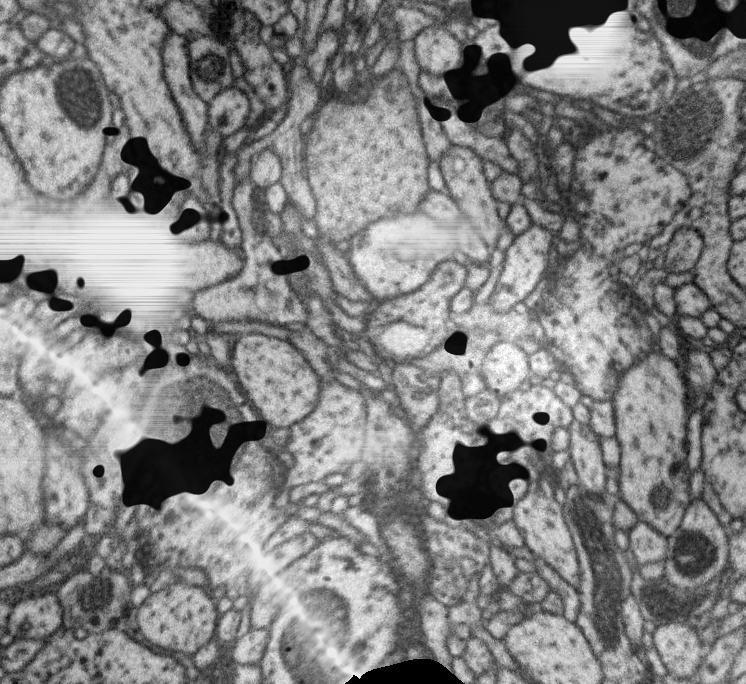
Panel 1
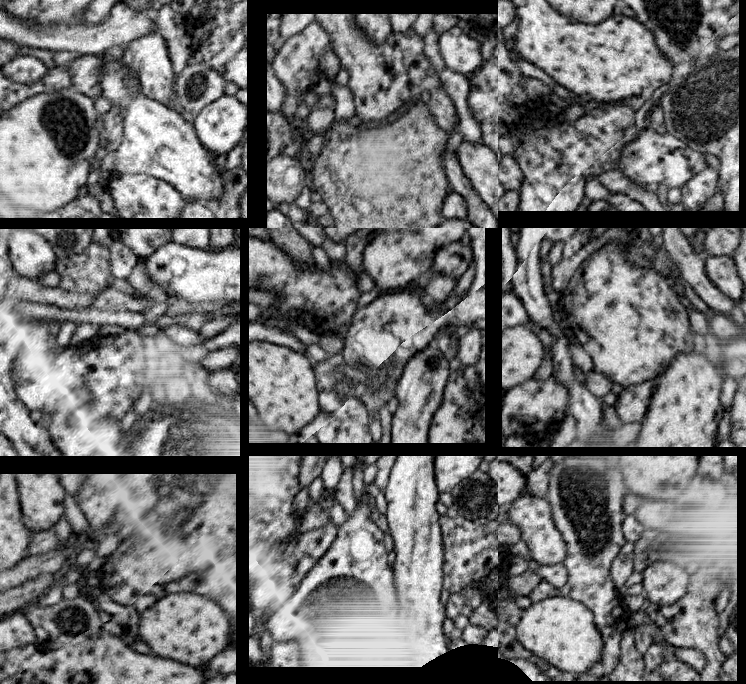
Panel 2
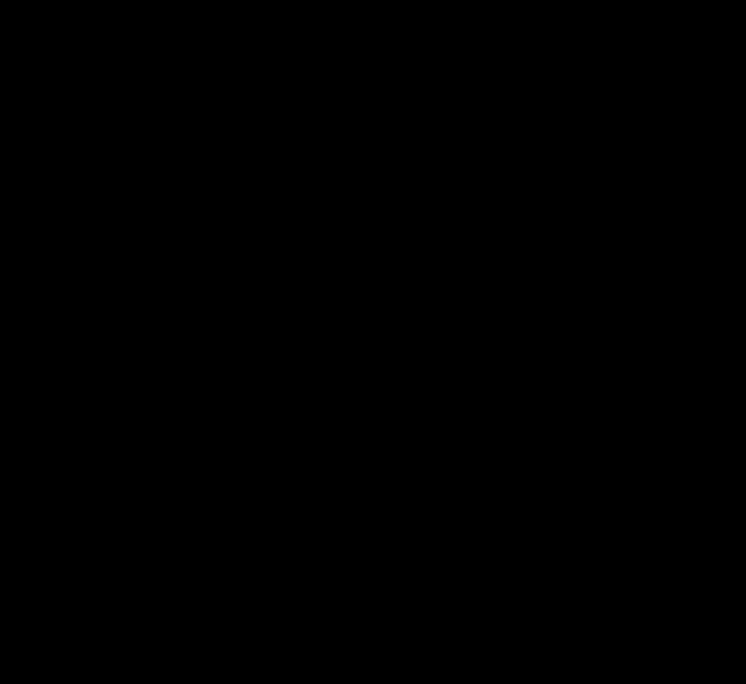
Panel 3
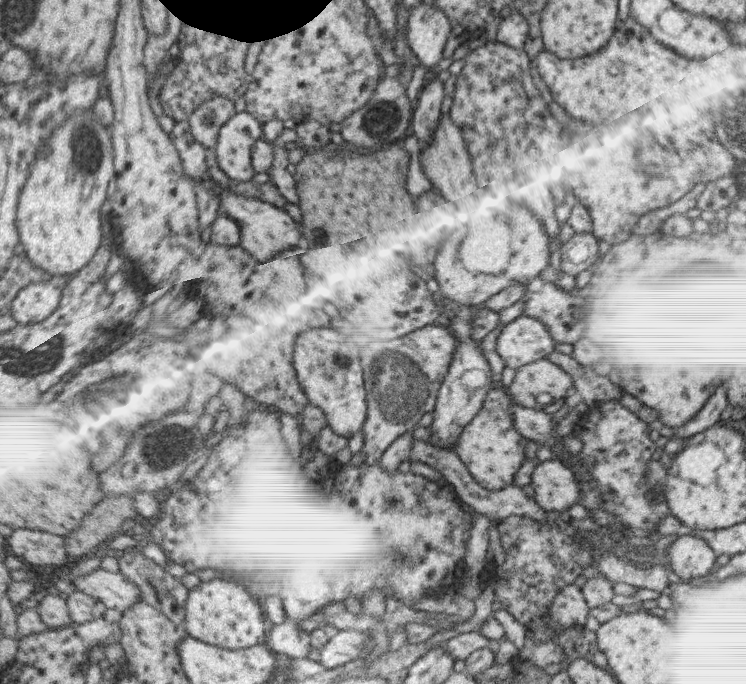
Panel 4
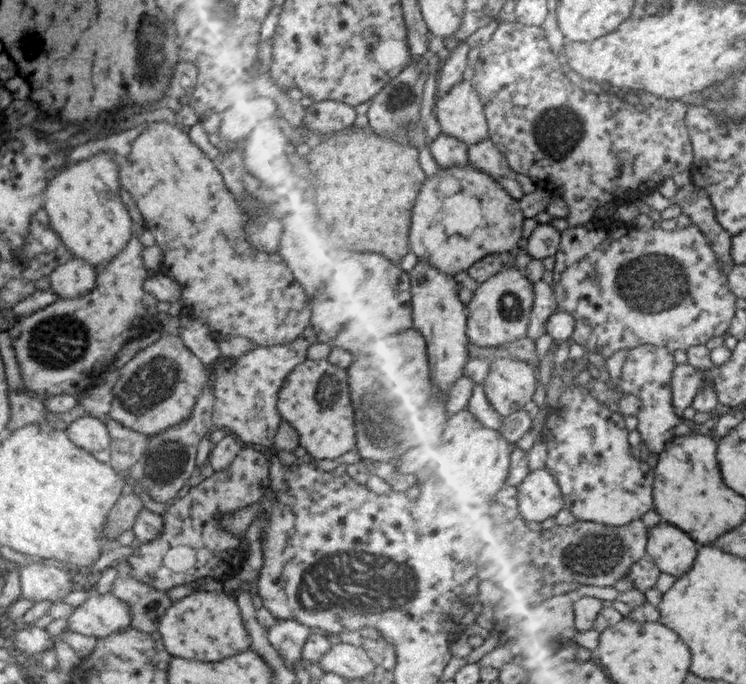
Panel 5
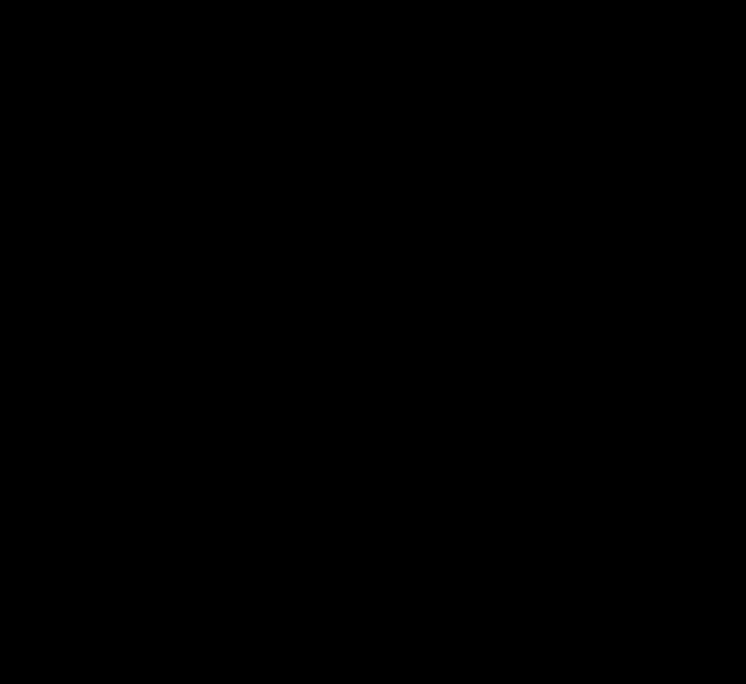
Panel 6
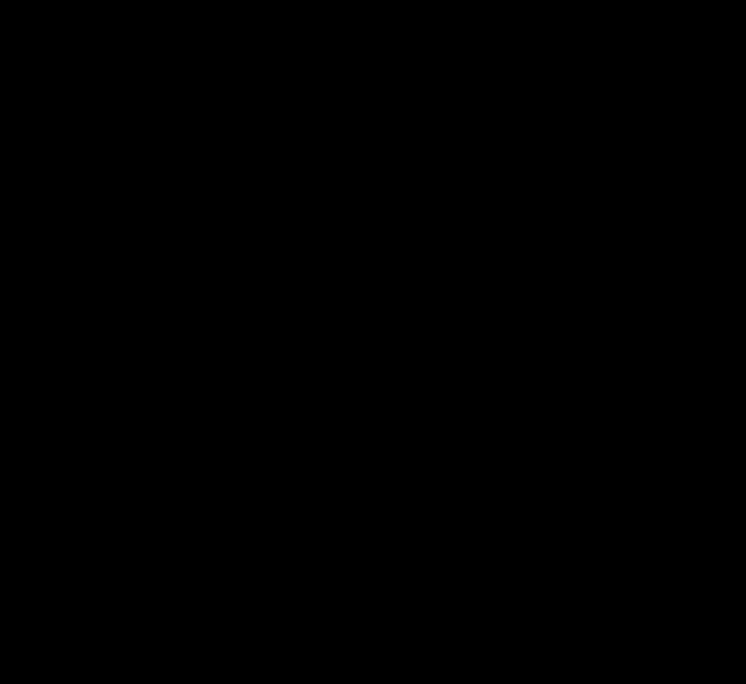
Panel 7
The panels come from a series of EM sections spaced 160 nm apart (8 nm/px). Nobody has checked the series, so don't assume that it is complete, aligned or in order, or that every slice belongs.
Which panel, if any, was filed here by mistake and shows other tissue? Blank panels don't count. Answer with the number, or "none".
none

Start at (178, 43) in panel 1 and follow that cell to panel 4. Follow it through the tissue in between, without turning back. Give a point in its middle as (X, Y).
(156, 17)

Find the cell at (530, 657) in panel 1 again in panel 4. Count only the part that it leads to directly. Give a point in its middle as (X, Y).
(642, 652)

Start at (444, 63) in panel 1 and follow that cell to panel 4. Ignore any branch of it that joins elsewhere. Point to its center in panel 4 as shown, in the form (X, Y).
(428, 30)

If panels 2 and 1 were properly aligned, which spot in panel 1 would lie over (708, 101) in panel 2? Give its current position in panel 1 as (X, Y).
(694, 120)

